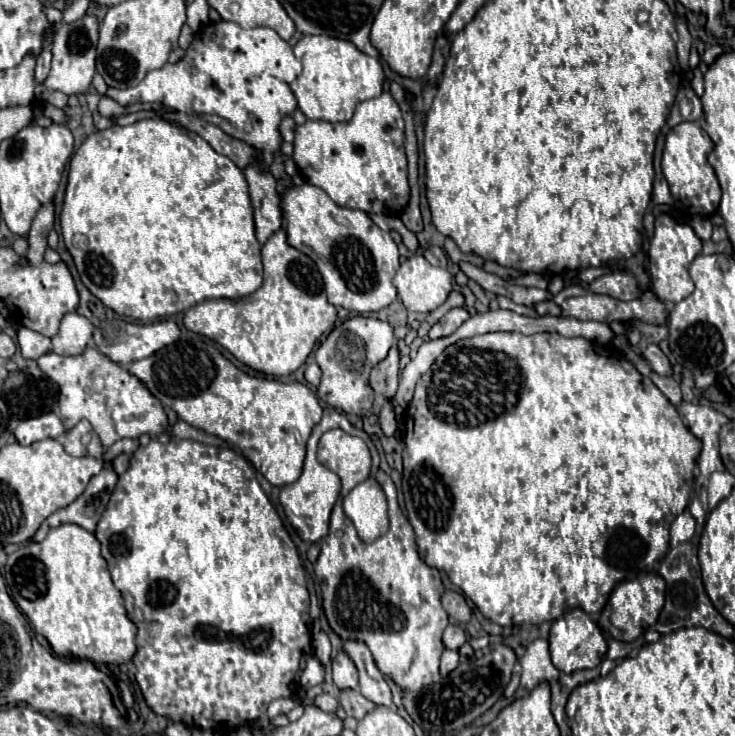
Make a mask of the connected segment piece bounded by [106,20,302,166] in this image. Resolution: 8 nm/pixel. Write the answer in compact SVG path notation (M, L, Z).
M222 20L210 22L196 32L180 62L166 62L160 70L148 72L134 88L108 88L106 96L116 100L120 106L150 102L202 116L220 126L228 136L250 144L258 152L258 162L270 166L274 154L280 152L282 146L280 122L284 116L292 116L298 108L288 84L300 74L300 70L302 64L292 54L292 46L272 28L258 26L244 30L234 22Z

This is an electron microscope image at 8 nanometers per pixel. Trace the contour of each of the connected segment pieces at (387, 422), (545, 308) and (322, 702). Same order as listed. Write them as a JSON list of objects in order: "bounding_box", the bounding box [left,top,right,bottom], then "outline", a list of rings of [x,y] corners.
[{"bounding_box":[380,402,396,436],"outline":[[[386,402],[382,406],[382,412],[380,412],[380,428],[384,432],[384,436],[394,436],[396,432],[396,418],[394,418],[394,410],[392,410],[392,404]]]},{"bounding_box":[534,300,560,316],"outline":[[[552,300],[534,304],[534,310],[536,310],[540,316],[560,316],[560,308],[558,308]]]},{"bounding_box":[314,694,338,712],"outline":[[[322,694],[322,696],[314,698],[314,706],[320,708],[320,710],[324,710],[324,712],[334,712],[338,708],[338,700],[332,698],[332,696],[328,696],[328,694]]]}]

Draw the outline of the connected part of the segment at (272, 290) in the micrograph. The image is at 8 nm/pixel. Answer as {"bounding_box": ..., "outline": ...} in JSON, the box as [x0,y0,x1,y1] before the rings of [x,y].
{"bounding_box":[184,228,338,376],"outline":[[[284,228],[274,232],[268,238],[268,242],[264,244],[262,264],[264,264],[264,284],[256,292],[252,292],[250,296],[244,296],[244,298],[238,298],[238,300],[226,300],[226,298],[224,300],[204,300],[204,302],[192,306],[184,314],[184,326],[196,334],[204,334],[204,336],[216,340],[220,346],[230,350],[234,354],[234,358],[238,358],[240,362],[248,364],[250,368],[254,368],[258,372],[272,374],[272,376],[286,376],[286,374],[292,374],[294,370],[298,370],[306,362],[306,358],[312,352],[318,338],[322,334],[328,334],[334,328],[338,312],[326,300],[324,282],[322,282],[322,276],[320,276],[316,264],[312,262],[312,258],[308,258],[306,254],[302,254],[300,250],[296,250],[288,244]]]}

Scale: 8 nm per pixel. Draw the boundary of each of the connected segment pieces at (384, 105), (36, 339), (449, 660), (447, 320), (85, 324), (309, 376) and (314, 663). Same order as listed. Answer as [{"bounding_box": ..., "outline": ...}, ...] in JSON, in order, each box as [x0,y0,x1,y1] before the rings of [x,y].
[{"bounding_box":[292,92,410,216],"outline":[[[388,92],[378,98],[360,102],[350,122],[332,124],[326,120],[306,120],[302,126],[296,128],[292,158],[296,160],[306,182],[320,186],[338,206],[386,216],[400,216],[408,206],[410,188],[404,152],[404,120],[398,102]]]},{"bounding_box":[18,328,50,360],"outline":[[[18,328],[18,344],[24,358],[38,360],[42,354],[50,352],[50,338],[28,328]]]},{"bounding_box":[440,650,458,676],"outline":[[[444,650],[440,660],[440,674],[448,676],[458,666],[458,652],[456,650]]]},{"bounding_box":[430,306,470,338],"outline":[[[464,306],[460,308],[452,308],[432,330],[430,330],[430,338],[442,338],[442,336],[450,336],[462,322],[466,322],[470,318],[468,310]]]},{"bounding_box":[52,312,92,356],"outline":[[[68,312],[62,322],[58,334],[52,338],[52,352],[62,356],[76,356],[88,346],[92,338],[92,322],[78,312]]]},{"bounding_box":[304,362,322,386],"outline":[[[310,362],[308,366],[306,366],[306,372],[304,372],[304,376],[306,376],[306,382],[310,384],[310,386],[318,386],[320,384],[320,378],[322,378],[322,370],[320,370],[320,366],[316,364],[316,362]]]},{"bounding_box":[300,656,324,688],"outline":[[[312,656],[308,662],[306,662],[306,668],[304,668],[304,672],[302,672],[302,678],[300,678],[300,684],[302,684],[302,688],[312,688],[312,686],[316,686],[316,684],[322,684],[322,680],[324,680],[324,668],[322,668],[322,664],[318,662],[318,658],[316,656]]]}]

